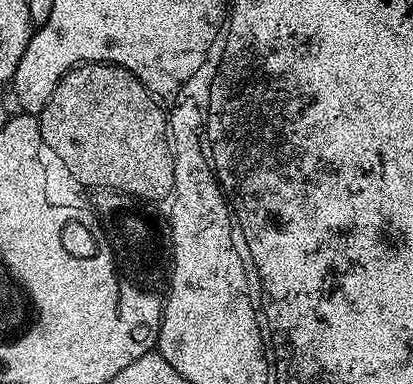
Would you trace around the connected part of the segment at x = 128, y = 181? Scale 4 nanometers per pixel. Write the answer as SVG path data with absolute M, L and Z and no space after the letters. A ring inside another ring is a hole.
M92 61L70 69L59 80L53 95L37 114L45 144L59 149L71 172L91 185L119 185L131 193L143 193L148 203L166 202L175 191L175 151L171 147L167 114L160 102L129 70L105 61Z

